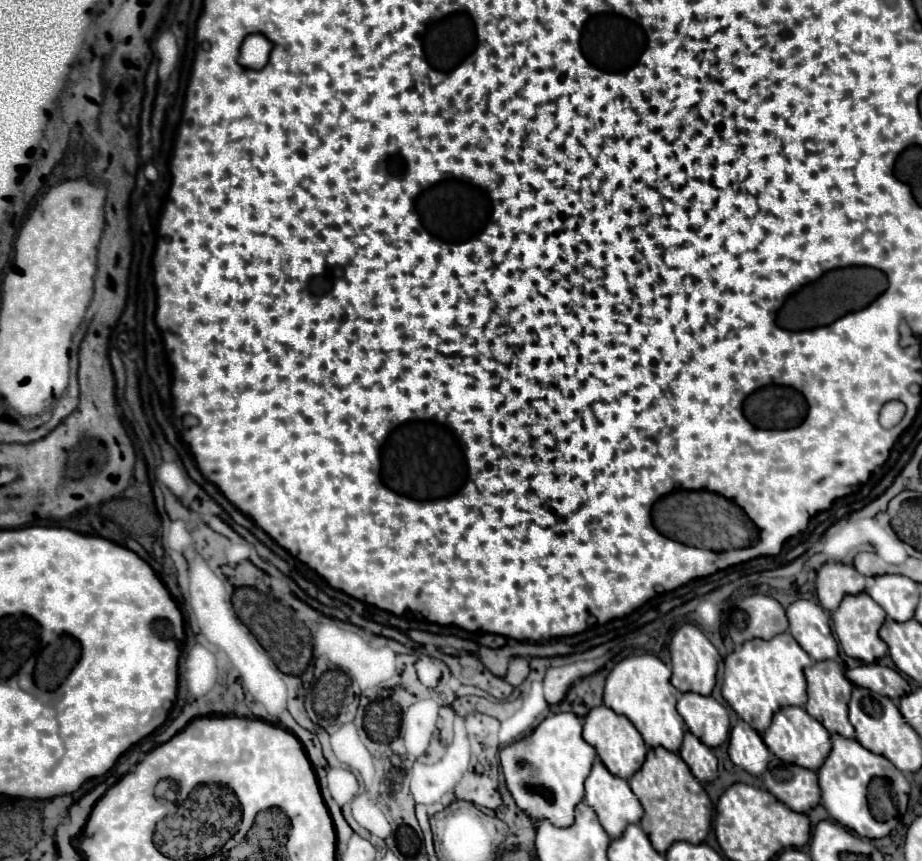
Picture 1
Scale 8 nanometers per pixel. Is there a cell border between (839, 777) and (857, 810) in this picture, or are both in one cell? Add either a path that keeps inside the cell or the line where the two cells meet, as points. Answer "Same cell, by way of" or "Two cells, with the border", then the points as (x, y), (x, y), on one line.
Same cell, by way of (850, 794)

